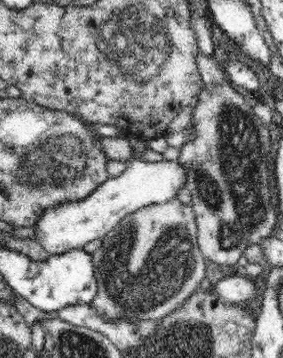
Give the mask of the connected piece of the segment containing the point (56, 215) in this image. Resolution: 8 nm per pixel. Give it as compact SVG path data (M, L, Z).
M132 158L120 176L109 177L88 197L44 209L36 223L30 226L34 230L34 237L31 239L36 240L50 255L83 249L87 243L101 240L128 213L134 213L136 209L152 203L166 203L168 199L176 198L184 183L187 183L186 168L180 166L177 161L162 160L150 163Z

